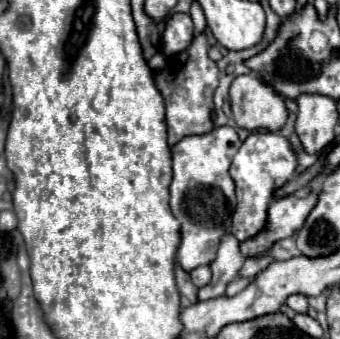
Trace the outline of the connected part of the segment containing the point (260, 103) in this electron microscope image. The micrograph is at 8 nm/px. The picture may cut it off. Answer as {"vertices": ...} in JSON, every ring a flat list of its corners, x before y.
{"vertices":[[252,74,234,78,230,86,230,106,234,122,250,132,278,132,284,128,288,116,284,100]]}

